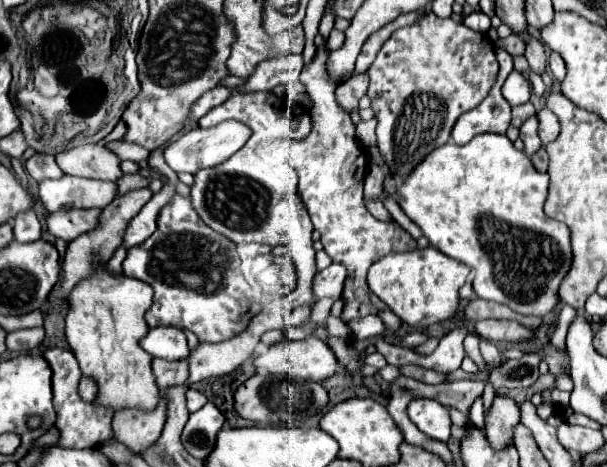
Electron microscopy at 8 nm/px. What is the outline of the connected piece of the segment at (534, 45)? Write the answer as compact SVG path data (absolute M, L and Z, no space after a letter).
M531 38L531 40L527 42L525 58L527 58L527 62L529 62L531 72L535 72L535 74L545 74L545 70L547 70L547 52L545 52L545 46L543 46L537 38Z

